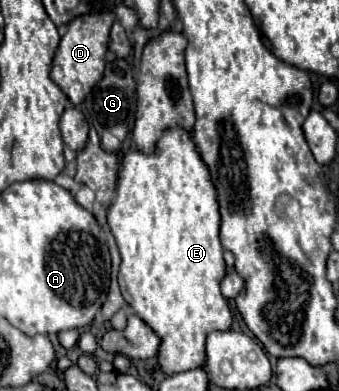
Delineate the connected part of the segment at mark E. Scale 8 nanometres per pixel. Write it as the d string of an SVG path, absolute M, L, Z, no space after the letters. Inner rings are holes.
M172 128L158 140L152 154L128 150L122 158L116 194L118 196L114 196L108 210L108 224L122 256L118 274L122 296L130 308L162 338L158 362L166 374L200 368L206 360L206 336L214 330L228 330L232 314L220 292L220 282L226 276L226 264L224 248L220 244L218 196L214 192L210 172L196 150L194 134L184 128Z

